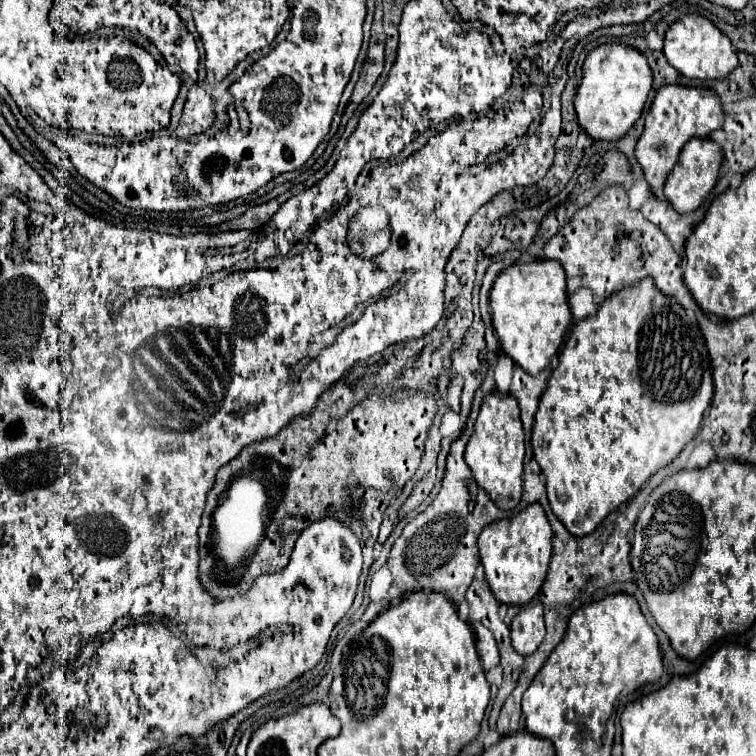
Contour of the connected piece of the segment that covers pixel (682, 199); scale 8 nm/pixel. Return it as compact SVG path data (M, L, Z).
M693 137L691 141L687 141L687 145L681 149L681 155L679 155L679 159L675 163L675 169L671 169L671 173L669 173L667 181L665 181L665 187L663 187L665 199L679 213L695 211L703 203L707 193L715 187L721 161L723 161L723 153L719 151L719 145L715 145L711 139Z

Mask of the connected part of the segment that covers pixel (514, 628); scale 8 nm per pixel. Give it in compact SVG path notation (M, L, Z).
M533 603L525 607L511 623L511 643L517 653L531 655L545 637L543 605Z

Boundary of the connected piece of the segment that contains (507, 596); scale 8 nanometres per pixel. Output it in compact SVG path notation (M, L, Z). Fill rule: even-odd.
M539 503L527 505L519 515L511 519L493 521L481 531L479 535L481 565L485 567L485 579L499 603L525 605L539 593L553 553L551 537L553 537L551 525Z

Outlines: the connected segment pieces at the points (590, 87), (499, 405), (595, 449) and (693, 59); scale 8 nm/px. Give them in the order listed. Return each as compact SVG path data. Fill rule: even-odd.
M605 43L595 47L585 63L581 85L575 95L575 113L579 125L599 141L615 141L623 137L635 121L641 117L643 105L647 101L653 83L653 71L647 57L633 47L621 43Z
M491 391L483 397L483 405L479 409L473 435L465 449L465 463L473 471L475 481L489 493L489 497L501 509L517 507L523 491L523 427L519 417L519 405L513 395Z
M651 277L639 281L639 285L635 285L635 287L621 289L621 291L613 293L609 299L605 299L593 317L579 321L573 327L573 331L569 333L569 339L559 353L559 363L553 369L549 383L547 383L547 389L539 401L539 413L535 413L533 439L531 439L533 455L541 467L541 473L545 473L545 477L547 477L547 495L549 495L549 501L551 501L551 507L553 507L553 513L557 515L557 519L575 537L583 537L583 535L589 535L591 531L595 531L597 525L611 511L615 511L621 503L627 503L643 487L643 483L647 483L647 479L653 473L657 473L661 467L671 463L683 451L683 447L699 431L699 425L701 425L703 415L711 403L711 397L713 397L713 373L711 373L707 343L705 343L705 337L703 337L703 333L701 333L701 329L691 313L687 315L687 311L681 305L677 305L671 297L663 295L655 287L655 281Z
M699 13L681 15L675 23L671 23L665 31L663 53L669 65L689 79L723 79L737 65L737 55L729 37L725 37L707 17Z

